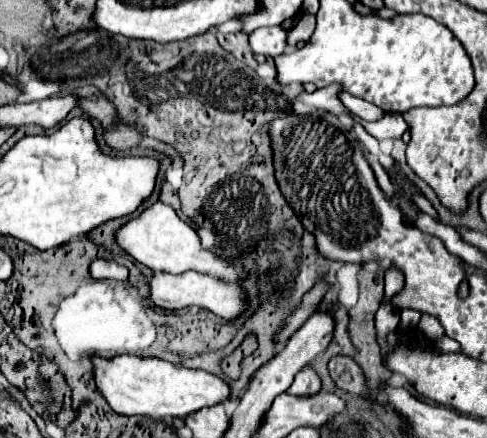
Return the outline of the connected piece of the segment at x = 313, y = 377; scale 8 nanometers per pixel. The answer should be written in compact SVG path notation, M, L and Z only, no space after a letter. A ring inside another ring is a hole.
M301 368L295 374L293 384L287 388L287 394L291 396L315 396L321 390L319 376L311 368Z

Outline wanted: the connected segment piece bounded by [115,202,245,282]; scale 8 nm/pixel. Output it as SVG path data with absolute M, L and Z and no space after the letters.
M153 202L147 208L143 208L139 214L133 214L129 222L119 226L115 230L115 244L129 254L135 262L149 266L157 272L169 272L169 274L181 274L187 270L195 270L201 274L211 274L217 278L223 278L225 282L239 282L245 278L245 272L239 268L229 266L219 256L211 254L201 246L201 240L197 232L185 224L171 206Z

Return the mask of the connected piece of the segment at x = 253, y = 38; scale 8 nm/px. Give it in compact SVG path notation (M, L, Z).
M281 26L271 28L257 28L249 34L249 46L255 54L263 56L279 56L287 50L287 32Z

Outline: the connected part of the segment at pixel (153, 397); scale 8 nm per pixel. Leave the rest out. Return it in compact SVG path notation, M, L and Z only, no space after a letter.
M121 354L113 358L93 356L93 380L101 396L113 408L113 412L123 416L145 416L145 418L183 418L189 412L195 412L203 406L213 406L227 400L229 386L205 372L193 370L179 364L165 362L161 358L143 358L133 354Z

